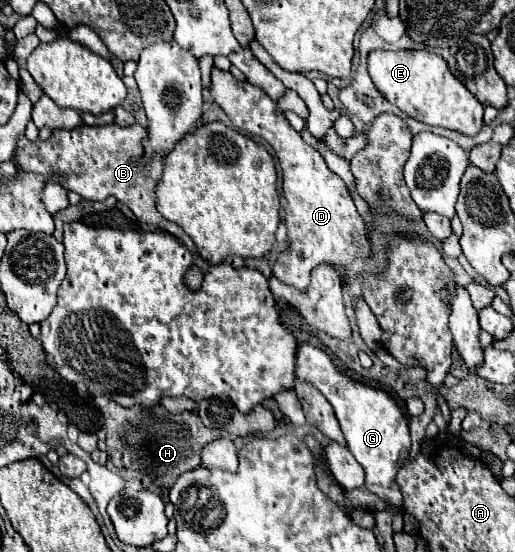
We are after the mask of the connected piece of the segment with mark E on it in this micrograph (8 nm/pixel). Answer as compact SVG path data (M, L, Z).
M420 49L370 51L368 73L382 97L416 121L446 127L462 135L476 135L484 125L484 105L470 95L470 91L450 73L446 61L436 53Z

